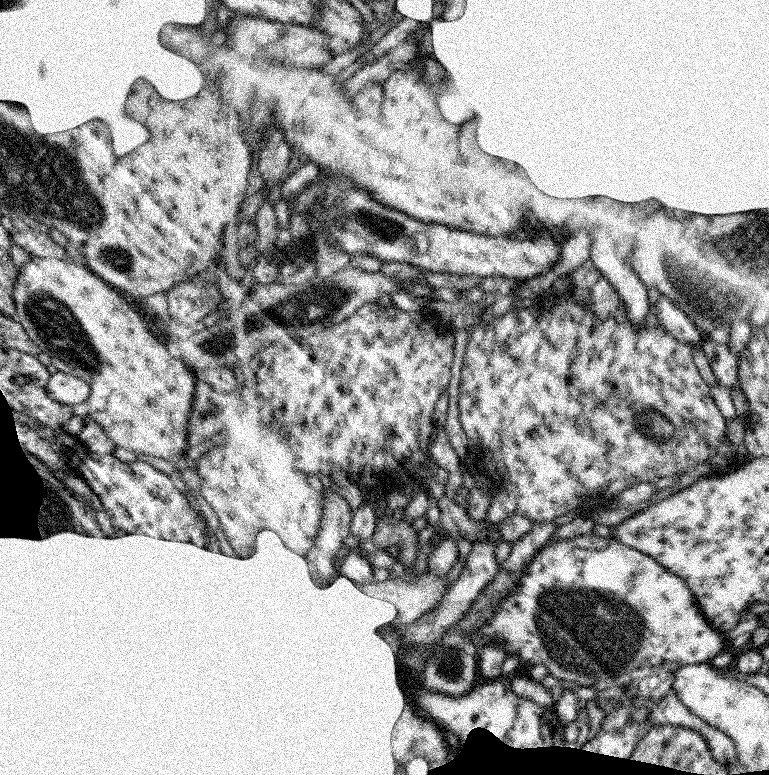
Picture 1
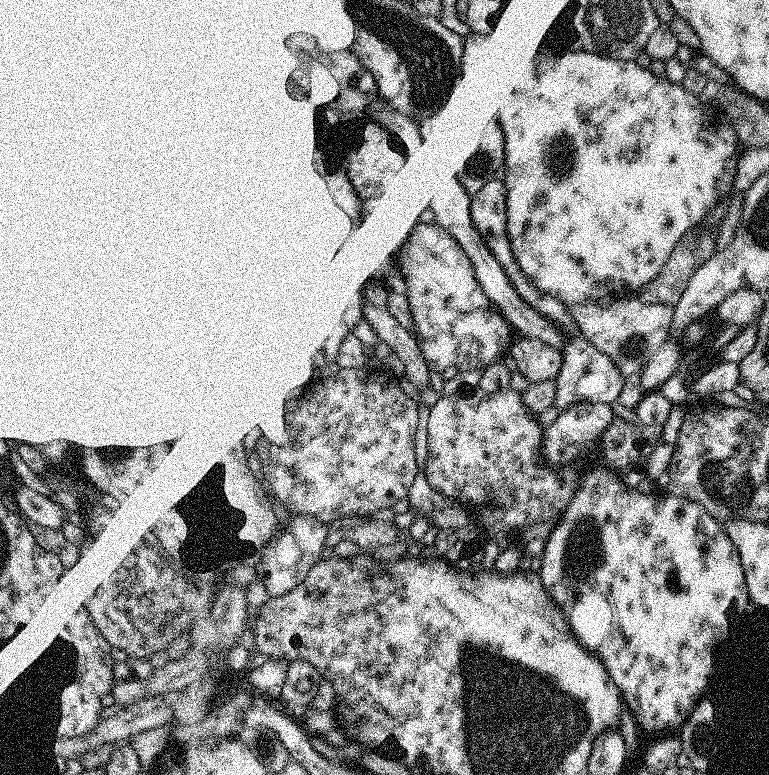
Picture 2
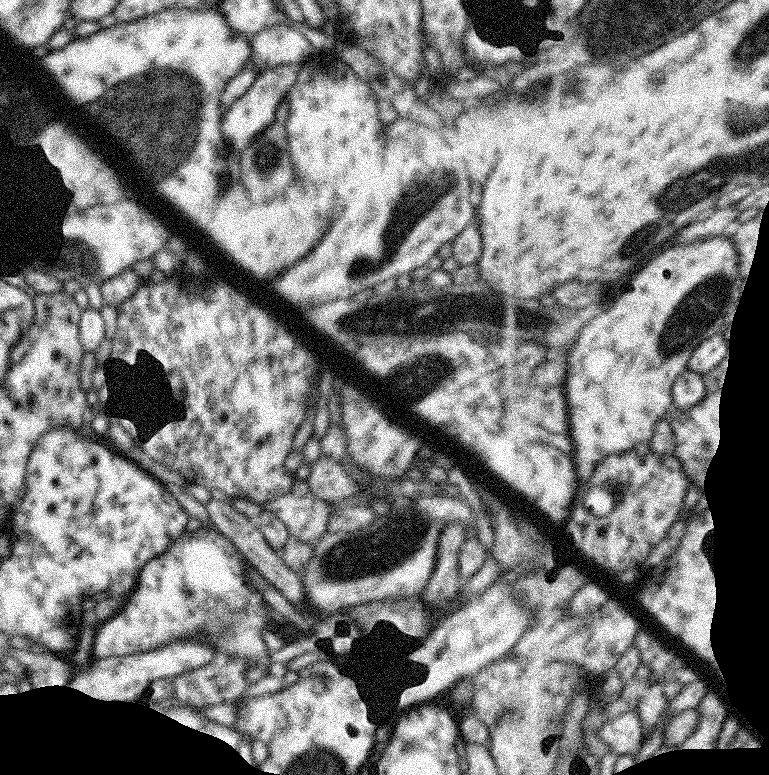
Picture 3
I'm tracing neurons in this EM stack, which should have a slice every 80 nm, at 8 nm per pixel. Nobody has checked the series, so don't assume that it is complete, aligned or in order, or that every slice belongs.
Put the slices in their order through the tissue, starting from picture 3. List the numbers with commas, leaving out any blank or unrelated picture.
3, 1, 2

